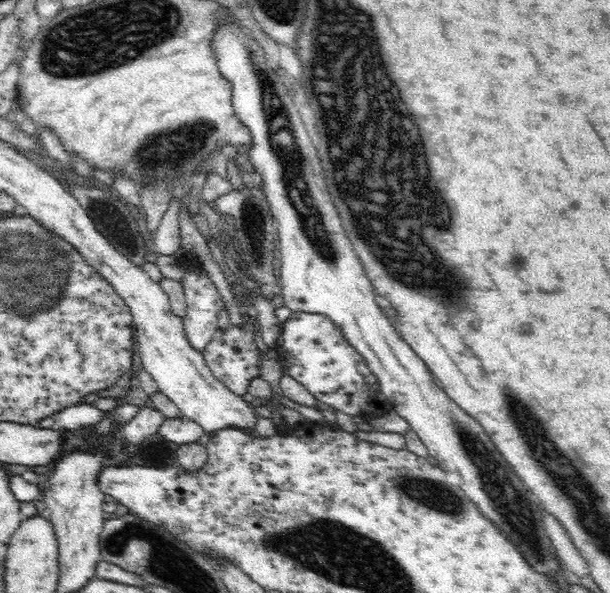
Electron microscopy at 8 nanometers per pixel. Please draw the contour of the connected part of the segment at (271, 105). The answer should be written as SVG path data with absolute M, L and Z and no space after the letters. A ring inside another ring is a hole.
M234 17L217 21L215 33L208 38L208 47L215 59L219 59L221 75L233 83L232 105L237 120L251 132L247 168L263 188L279 231L281 277L277 273L277 279L283 285L281 299L285 299L285 307L331 319L345 340L365 358L368 369L378 380L384 401L407 420L410 429L425 444L428 455L439 461L444 479L463 491L465 499L471 500L483 516L491 519L521 549L535 571L543 575L559 571L559 557L555 557L555 549L543 527L543 511L535 505L531 491L515 477L515 471L503 461L495 445L491 445L483 427L449 399L427 365L396 333L386 311L375 301L371 281L367 281L363 265L359 265L359 257L347 241L337 207L331 201L309 131L279 75L267 67L265 53L251 37L247 24ZM297 179L303 185L291 185Z

